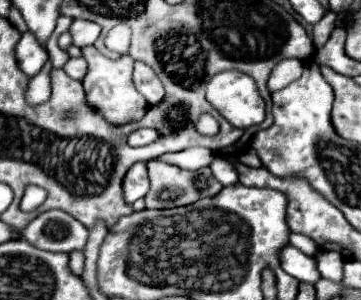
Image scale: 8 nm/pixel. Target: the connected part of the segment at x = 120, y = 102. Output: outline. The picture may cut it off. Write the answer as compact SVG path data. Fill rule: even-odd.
M88 45L86 49L82 49L82 57L88 61L88 73L82 79L84 89L86 89L86 99L90 103L94 103L94 107L110 121L116 125L128 123L128 121L136 121L142 119L144 113L148 111L148 101L138 93L138 89L134 89L132 83L132 69L134 69L134 59L124 55L118 61L106 59L102 53L96 51L96 47Z

